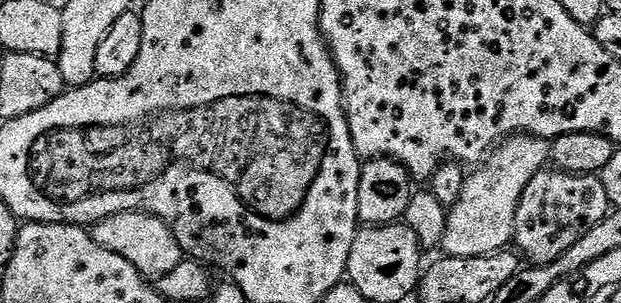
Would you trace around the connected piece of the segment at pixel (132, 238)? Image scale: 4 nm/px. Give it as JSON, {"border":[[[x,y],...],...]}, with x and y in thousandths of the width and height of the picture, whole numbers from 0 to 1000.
{"border":[[[190,703],[145,746],[143,766],[156,815],[169,815],[169,828],[182,828],[195,842],[195,855],[208,855],[208,868],[214,868],[214,881],[221,881],[221,894],[237,921],[272,908],[272,894],[298,855],[275,752],[258,716],[238,703]]]}

